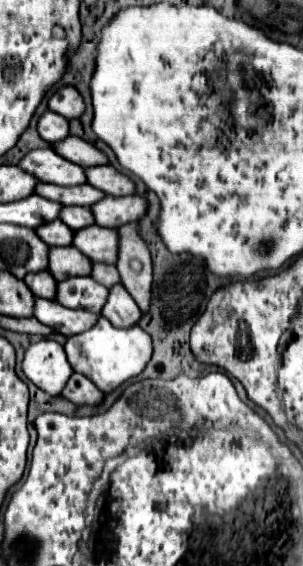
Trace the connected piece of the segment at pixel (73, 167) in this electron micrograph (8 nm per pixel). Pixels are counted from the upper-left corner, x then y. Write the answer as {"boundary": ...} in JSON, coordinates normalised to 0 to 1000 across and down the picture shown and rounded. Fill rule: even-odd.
{"boundary":[[[165,258],[99,265],[66,286],[59,297],[119,311],[132,322],[165,322],[191,329],[251,329],[284,322],[284,311],[257,290],[211,283]]]}

